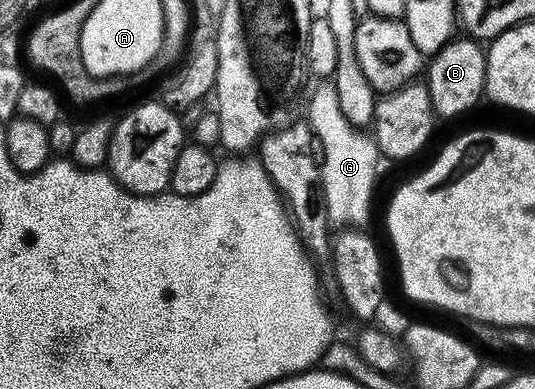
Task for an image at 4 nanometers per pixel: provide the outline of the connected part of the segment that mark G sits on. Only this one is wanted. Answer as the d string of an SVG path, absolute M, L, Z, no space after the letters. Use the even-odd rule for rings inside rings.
M319 84L307 114L321 147L321 197L327 208L328 223L335 228L360 228L370 223L373 218L371 193L375 190L375 161L381 158L374 137L345 120L337 104L334 85Z

